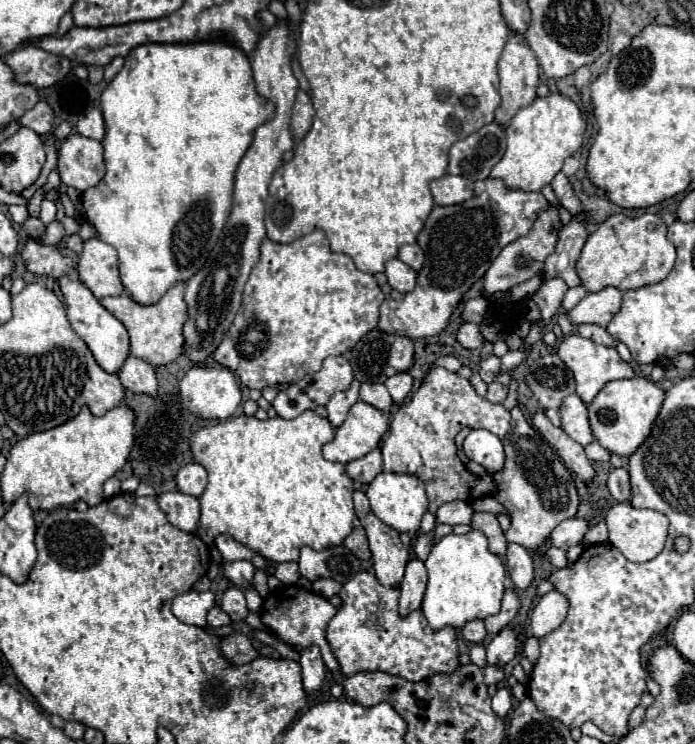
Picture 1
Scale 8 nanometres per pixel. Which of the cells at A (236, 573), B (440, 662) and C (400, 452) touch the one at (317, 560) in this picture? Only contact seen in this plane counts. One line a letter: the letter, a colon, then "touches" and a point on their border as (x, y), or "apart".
A: apart
B: touches (353, 576)
C: apart

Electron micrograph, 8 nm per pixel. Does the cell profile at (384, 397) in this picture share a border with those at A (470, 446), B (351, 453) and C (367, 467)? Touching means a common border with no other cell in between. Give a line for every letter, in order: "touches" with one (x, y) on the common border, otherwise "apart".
A: apart
B: touches (373, 406)
C: apart

